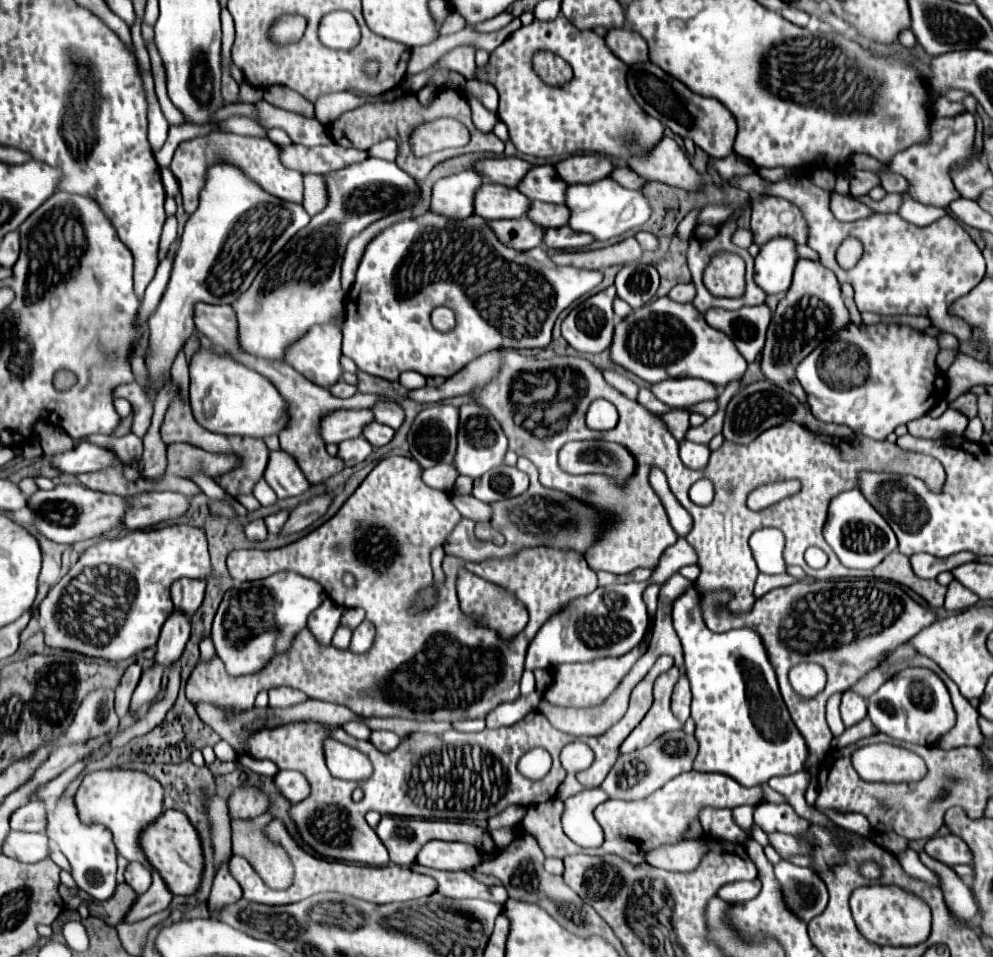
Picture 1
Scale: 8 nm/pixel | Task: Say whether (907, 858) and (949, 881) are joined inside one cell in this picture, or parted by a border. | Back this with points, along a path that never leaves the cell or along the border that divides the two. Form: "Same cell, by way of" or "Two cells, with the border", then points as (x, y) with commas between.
Two cells, with the border (919, 853), (919, 858), (922, 860), (922, 863), (928, 869), (930, 869), (932, 873), (936, 874), (936, 877), (939, 881), (939, 886)

